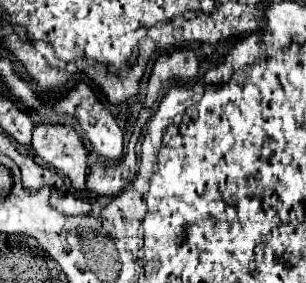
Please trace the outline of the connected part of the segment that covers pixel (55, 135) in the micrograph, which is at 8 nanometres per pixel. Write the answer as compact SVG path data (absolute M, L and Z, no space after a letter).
M37 125L33 129L33 143L31 149L49 165L55 169L61 169L69 179L75 191L85 191L85 179L87 179L87 151L83 147L81 137L71 129L63 125Z

